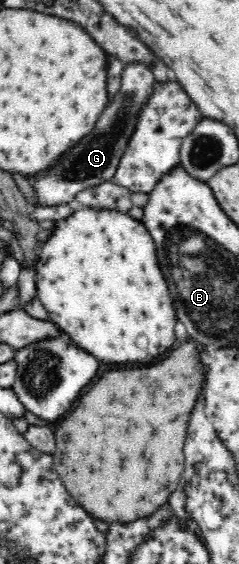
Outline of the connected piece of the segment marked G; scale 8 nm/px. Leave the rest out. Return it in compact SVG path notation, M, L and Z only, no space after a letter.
M138 63L127 64L121 73L119 91L111 97L113 101L101 113L99 123L95 123L91 133L85 135L83 141L79 141L77 145L69 147L69 151L63 151L61 157L55 159L51 167L47 167L47 171L31 177L34 200L27 200L27 203L31 207L67 205L80 191L112 180L130 137L137 127L139 114L153 95L154 83L153 72L147 66Z

